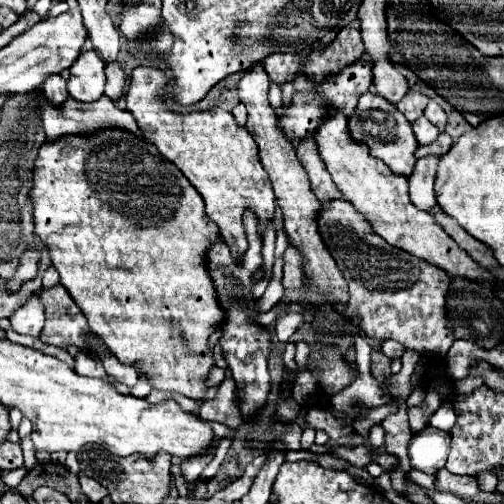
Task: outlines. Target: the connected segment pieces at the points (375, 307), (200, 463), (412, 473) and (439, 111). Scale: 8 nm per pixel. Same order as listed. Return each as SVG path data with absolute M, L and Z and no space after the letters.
M333 200L327 202L325 208L319 214L319 232L325 240L325 246L329 248L331 256L335 258L339 270L343 272L347 284L349 284L349 304L345 306L345 316L361 318L361 330L375 340L397 340L407 350L415 350L419 354L429 356L447 356L451 344L455 342L455 336L449 330L447 322L447 310L445 310L445 298L449 292L449 276L441 268L435 268L433 264L425 264L419 258L411 256L405 250L399 250L395 246L389 246L381 236L377 236L371 228L371 224L353 208L353 204L345 200Z
M183 460L183 464L181 464L183 478L185 478L189 484L193 484L193 482L201 476L203 468L205 468L209 462L211 462L211 460Z
M411 469L408 472L408 477L416 484L427 488L428 490L437 491L437 488L434 484L435 477L434 475L428 475L424 472Z
M429 100L427 108L425 108L425 116L429 122L433 122L441 132L445 130L445 124L447 124L447 114L443 112L443 108L435 102L435 100Z

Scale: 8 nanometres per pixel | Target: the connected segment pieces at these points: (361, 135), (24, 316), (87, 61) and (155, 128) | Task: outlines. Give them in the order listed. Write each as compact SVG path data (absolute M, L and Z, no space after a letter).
M363 94L357 102L355 112L347 118L347 130L349 136L355 142L363 142L369 148L369 154L373 158L383 160L393 168L393 172L401 176L409 176L415 166L415 150L417 150L417 140L413 140L413 130L411 124L405 120L405 116L387 100L381 100L377 94Z
M33 296L9 320L11 320L11 326L15 332L27 334L27 336L39 336L43 330L43 324L45 324L45 308Z
M83 52L69 70L71 78L67 80L67 88L73 100L95 102L103 96L105 64L97 52Z
M135 70L125 96L127 110L141 124L145 138L155 144L157 150L171 160L203 196L207 216L219 226L223 240L233 252L233 260L239 262L249 246L243 230L243 212L251 210L259 218L261 236L275 218L275 196L269 176L257 156L257 144L245 128L235 124L233 114L221 108L193 114L175 114L165 110L165 100L159 96L165 88L165 80L163 70Z

